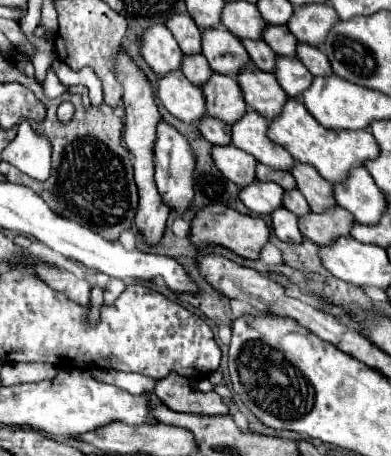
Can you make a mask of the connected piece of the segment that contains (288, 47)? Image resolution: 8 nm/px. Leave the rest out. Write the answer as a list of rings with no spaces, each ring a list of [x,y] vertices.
[[[267,26],[263,32],[263,40],[279,56],[295,56],[295,50],[299,44],[287,26]]]

